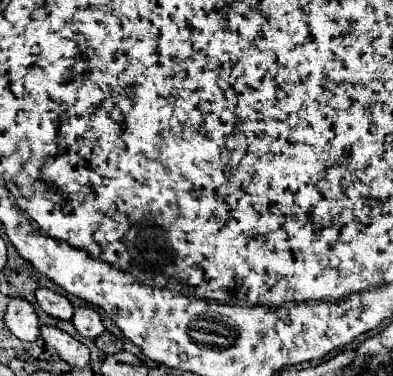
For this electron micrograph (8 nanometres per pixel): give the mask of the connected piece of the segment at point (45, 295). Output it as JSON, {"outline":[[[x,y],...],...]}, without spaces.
{"outline":[[[46,287],[36,291],[36,301],[44,313],[48,313],[56,319],[70,319],[74,313],[74,305],[64,295],[60,295],[52,289],[46,289]]]}

